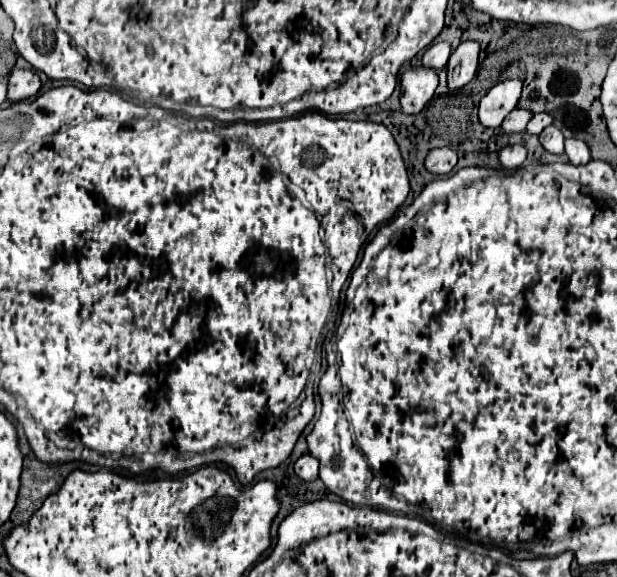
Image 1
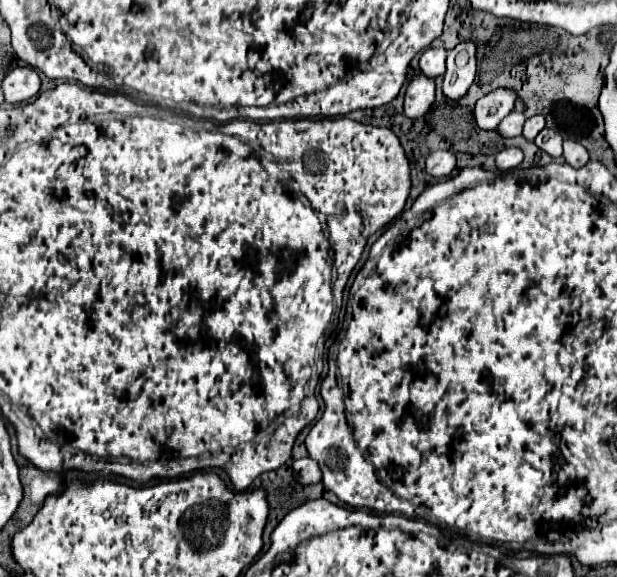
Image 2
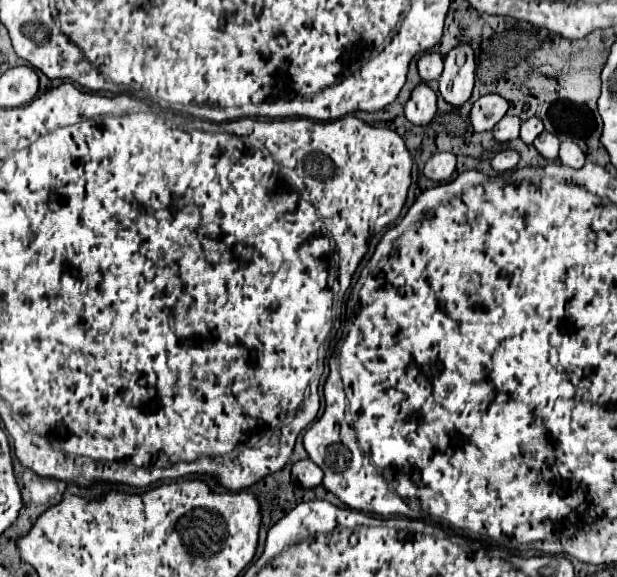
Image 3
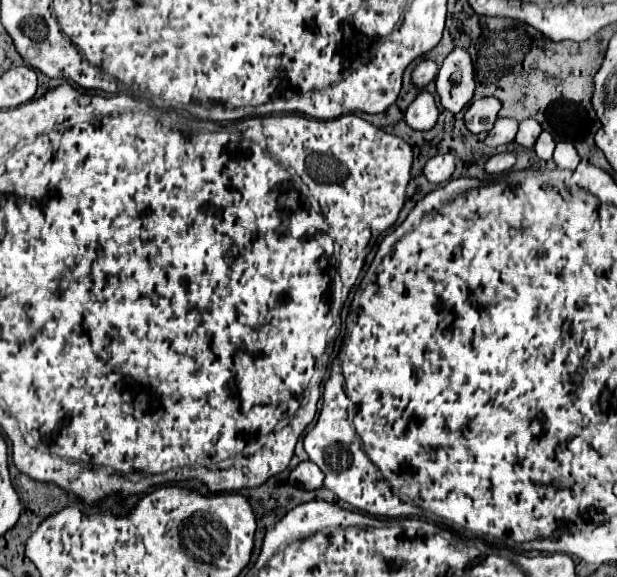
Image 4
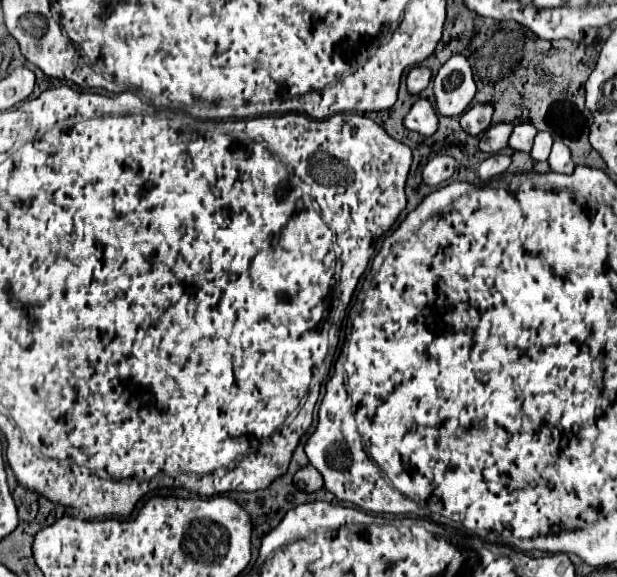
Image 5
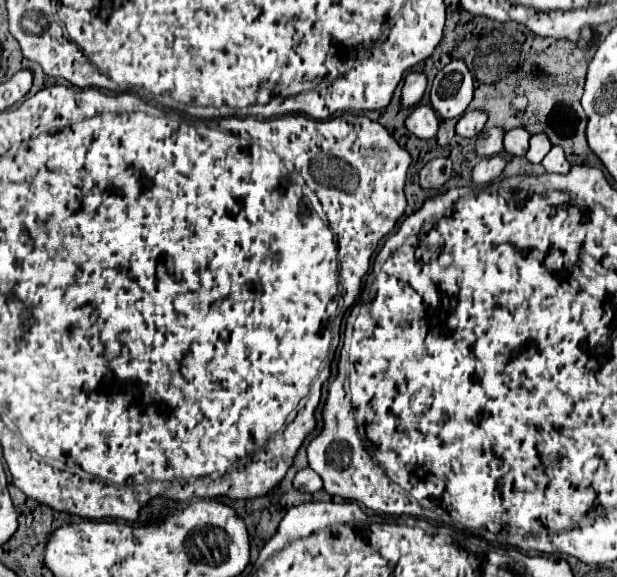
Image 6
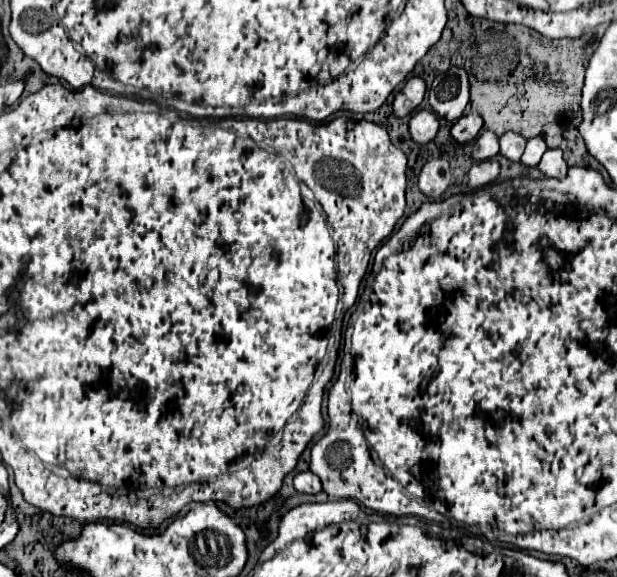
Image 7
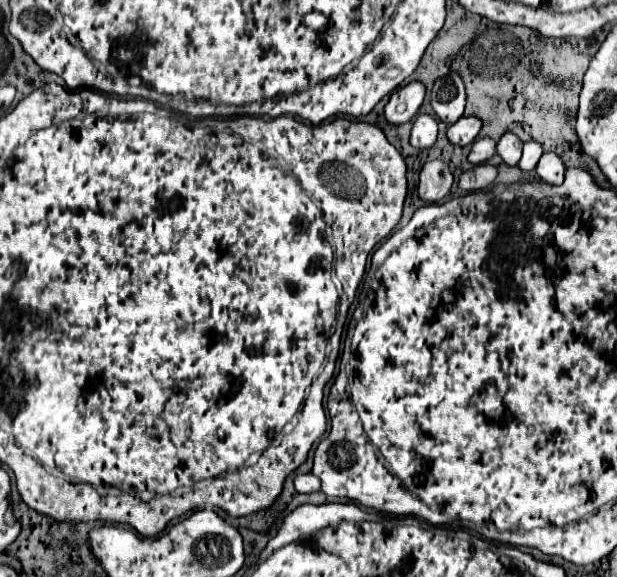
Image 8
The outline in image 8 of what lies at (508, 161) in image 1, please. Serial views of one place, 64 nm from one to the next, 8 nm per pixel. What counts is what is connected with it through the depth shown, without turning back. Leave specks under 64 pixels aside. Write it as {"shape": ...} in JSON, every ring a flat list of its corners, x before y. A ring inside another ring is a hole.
{"shape":[[480,164,468,172,464,172,460,176,460,188,466,192,476,192,476,190,484,190,486,186,490,186,496,178,498,170,492,164]]}

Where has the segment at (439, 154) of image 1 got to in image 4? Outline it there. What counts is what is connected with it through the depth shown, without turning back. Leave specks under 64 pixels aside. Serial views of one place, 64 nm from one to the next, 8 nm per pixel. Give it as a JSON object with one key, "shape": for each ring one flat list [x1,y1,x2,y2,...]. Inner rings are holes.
{"shape":[[442,154,442,156,434,156,426,162,424,166,424,176,428,178,428,182,432,184,442,184,448,182,452,178,454,172,454,156,452,154]]}

